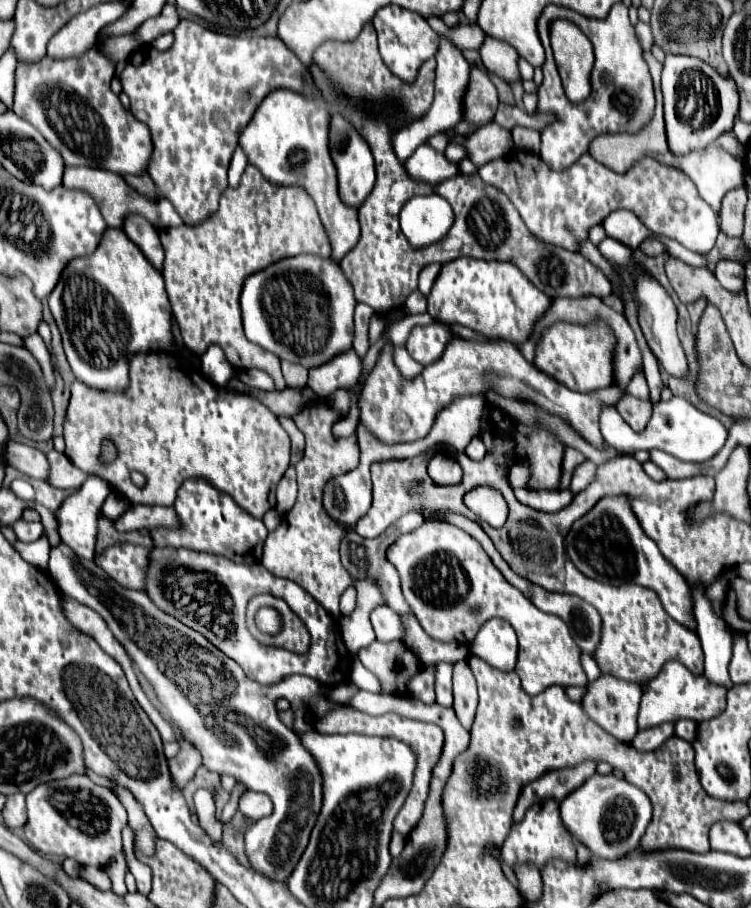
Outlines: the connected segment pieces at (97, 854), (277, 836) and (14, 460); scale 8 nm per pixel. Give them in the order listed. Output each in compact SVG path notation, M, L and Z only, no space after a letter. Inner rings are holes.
M71 775L67 779L59 779L59 781L51 781L35 787L27 795L27 815L29 819L27 819L27 825L23 827L25 837L31 843L31 847L39 853L63 855L63 857L75 859L81 865L105 867L123 849L121 829L127 823L127 811L111 791L95 785L87 775Z
M65 543L51 547L49 571L61 593L77 599L79 603L91 607L93 611L99 611L107 627L111 627L115 639L125 647L127 655L133 659L135 667L153 685L159 703L165 707L165 711L169 711L171 725L181 729L185 739L195 743L195 747L203 751L203 765L219 775L225 773L233 775L249 789L261 791L271 797L273 813L247 827L245 849L255 871L269 875L269 879L287 881L287 877L291 875L291 871L295 869L307 847L307 839L321 811L323 779L317 761L303 747L299 735L279 721L275 711L275 701L281 699L282 691L286 691L287 700L294 700L294 704L303 705L312 697L324 694L328 688L323 687L321 683L315 683L315 679L307 679L301 675L289 675L287 679L275 685L261 685L255 683L253 679L247 679L247 675L243 675L243 669L233 659L223 655L223 651L219 651L213 643L209 643L201 633L193 631L191 627L183 625L175 617L161 611L151 599L147 599L147 593L127 591L119 587L119 583L109 579L101 567L69 551Z
M9 441L7 445L7 455L9 455L9 465L17 467L21 473L25 473L27 477L39 479L39 481L47 481L49 479L49 461L47 457L27 445Z

